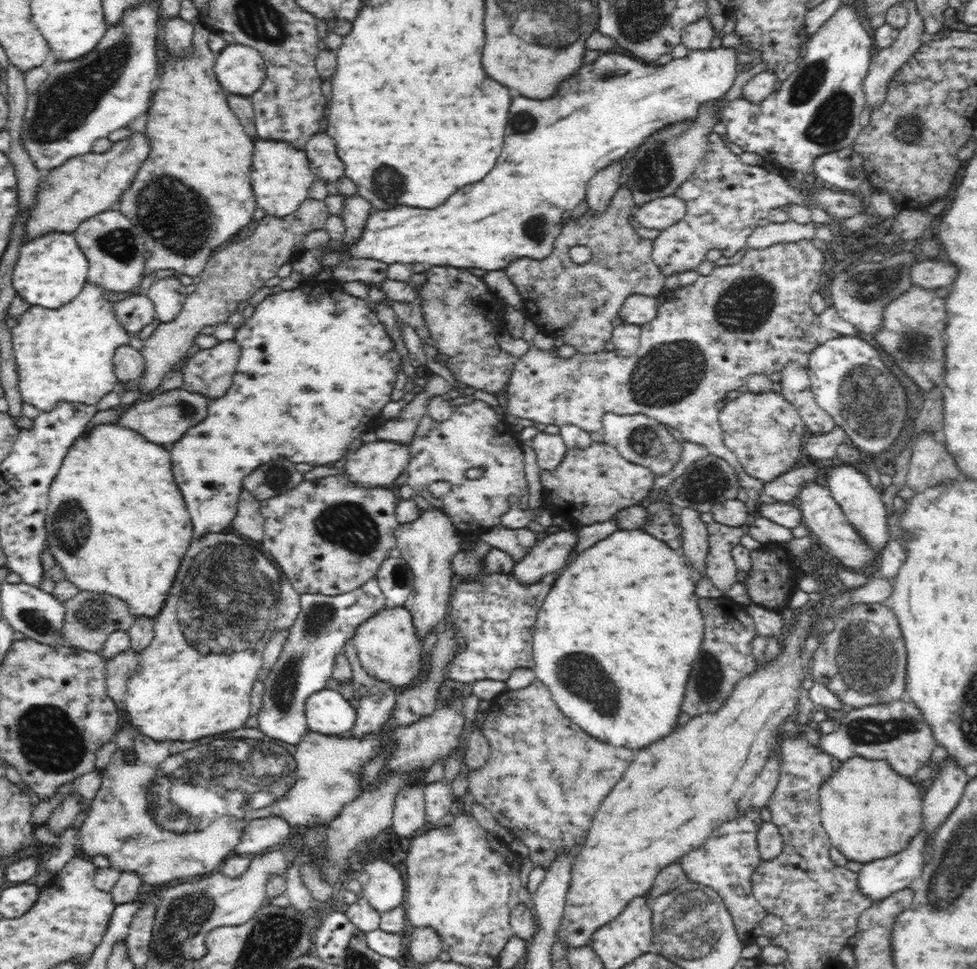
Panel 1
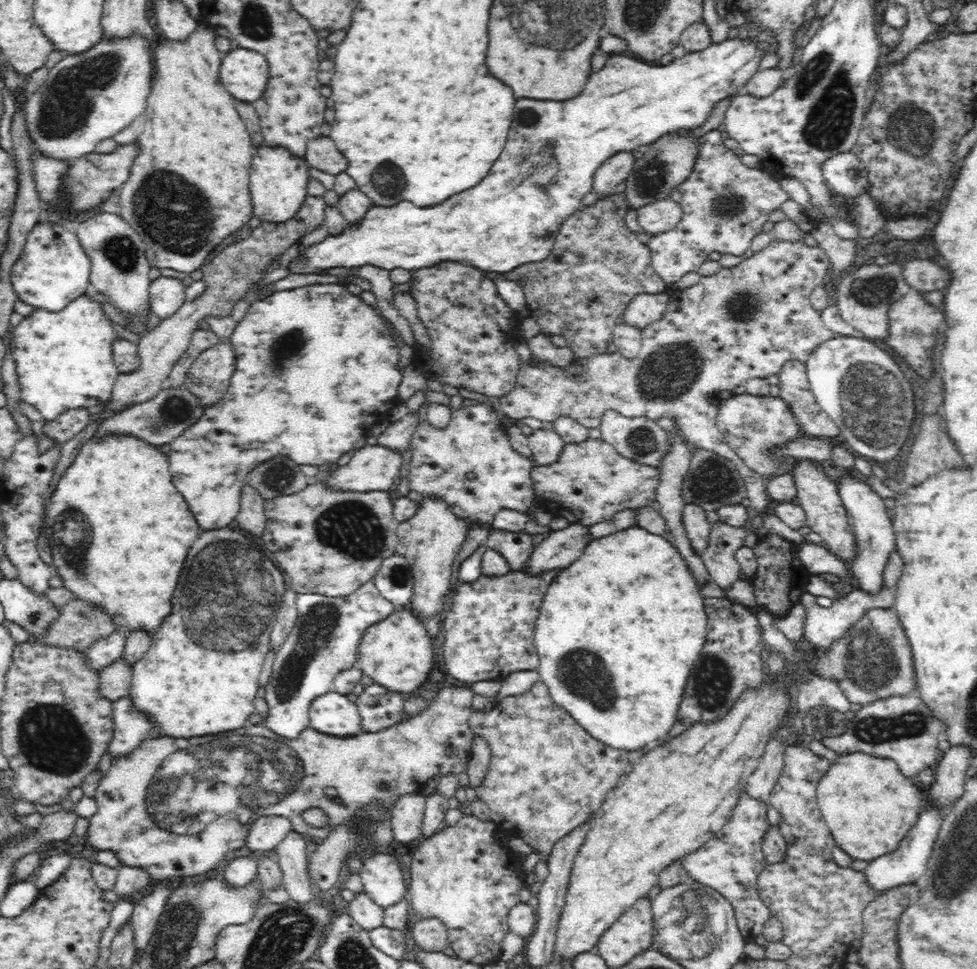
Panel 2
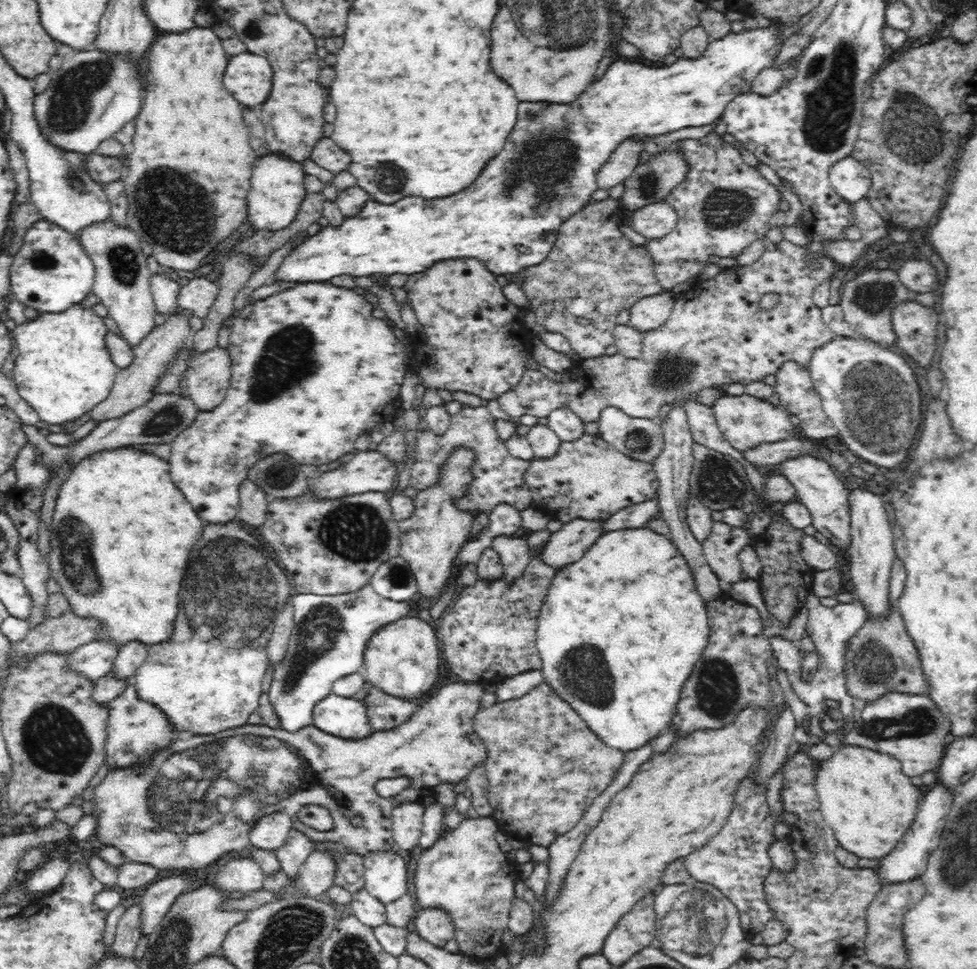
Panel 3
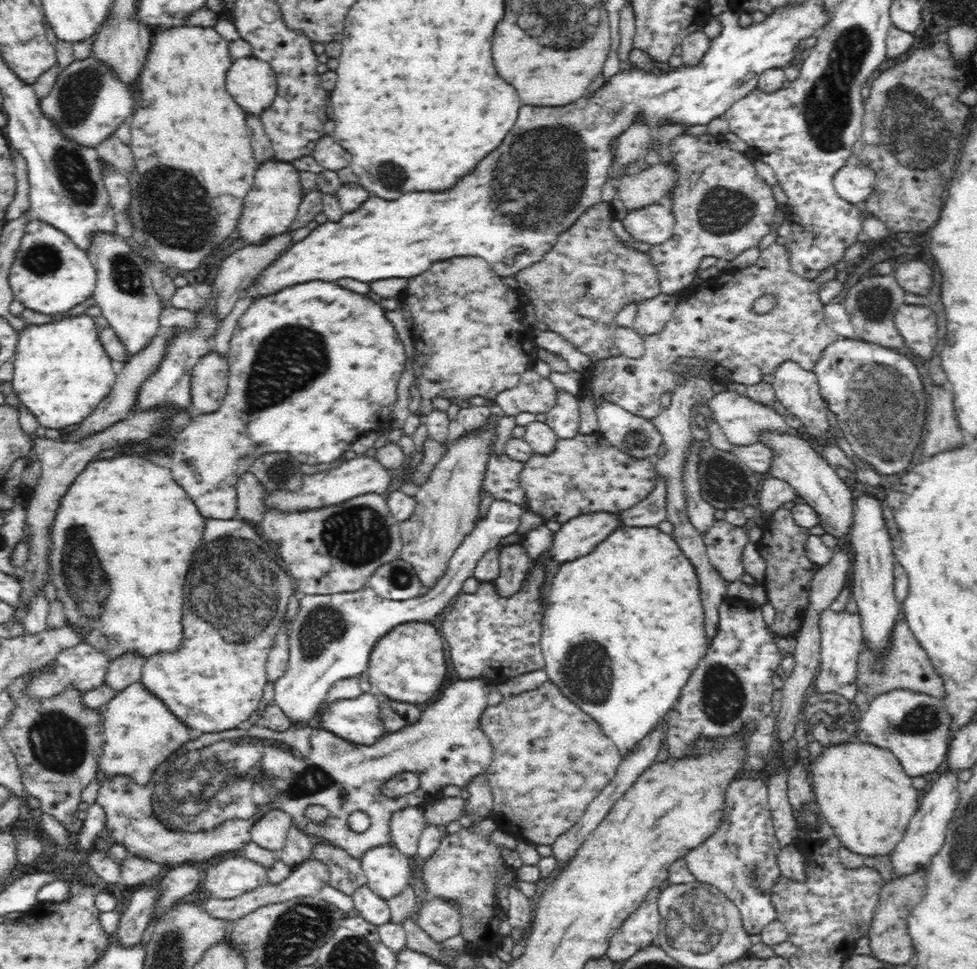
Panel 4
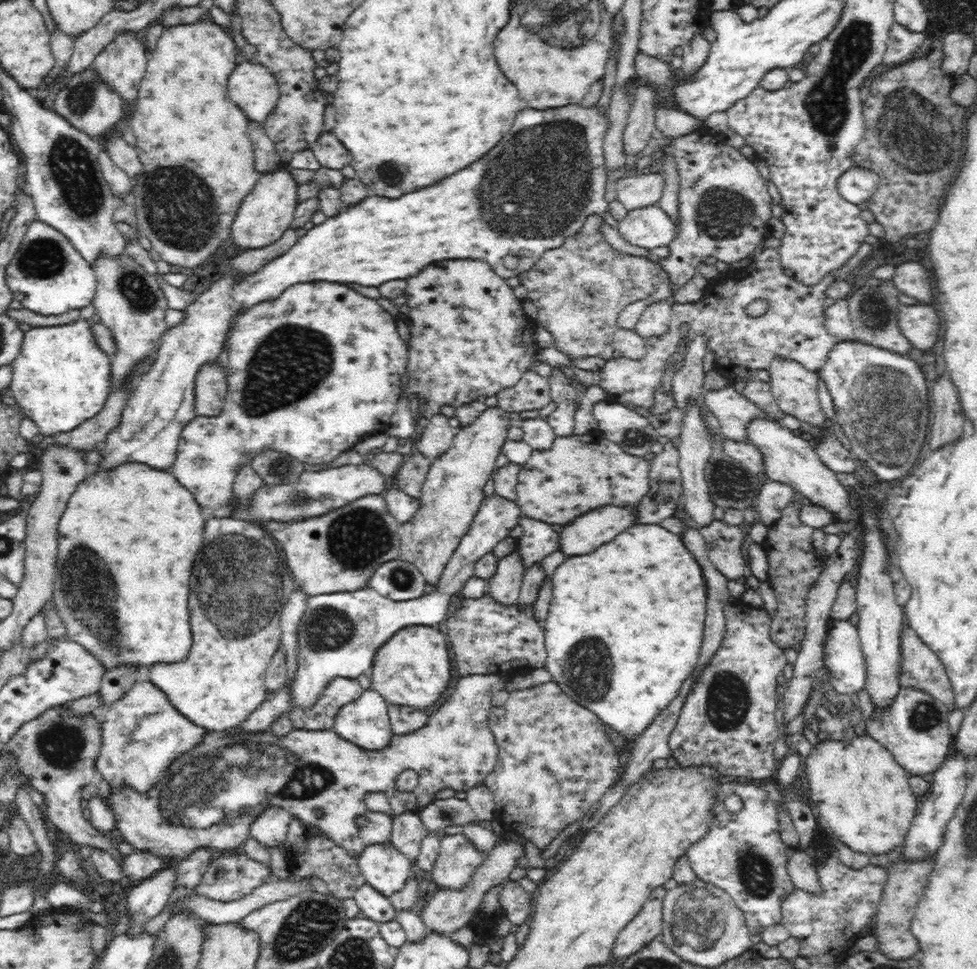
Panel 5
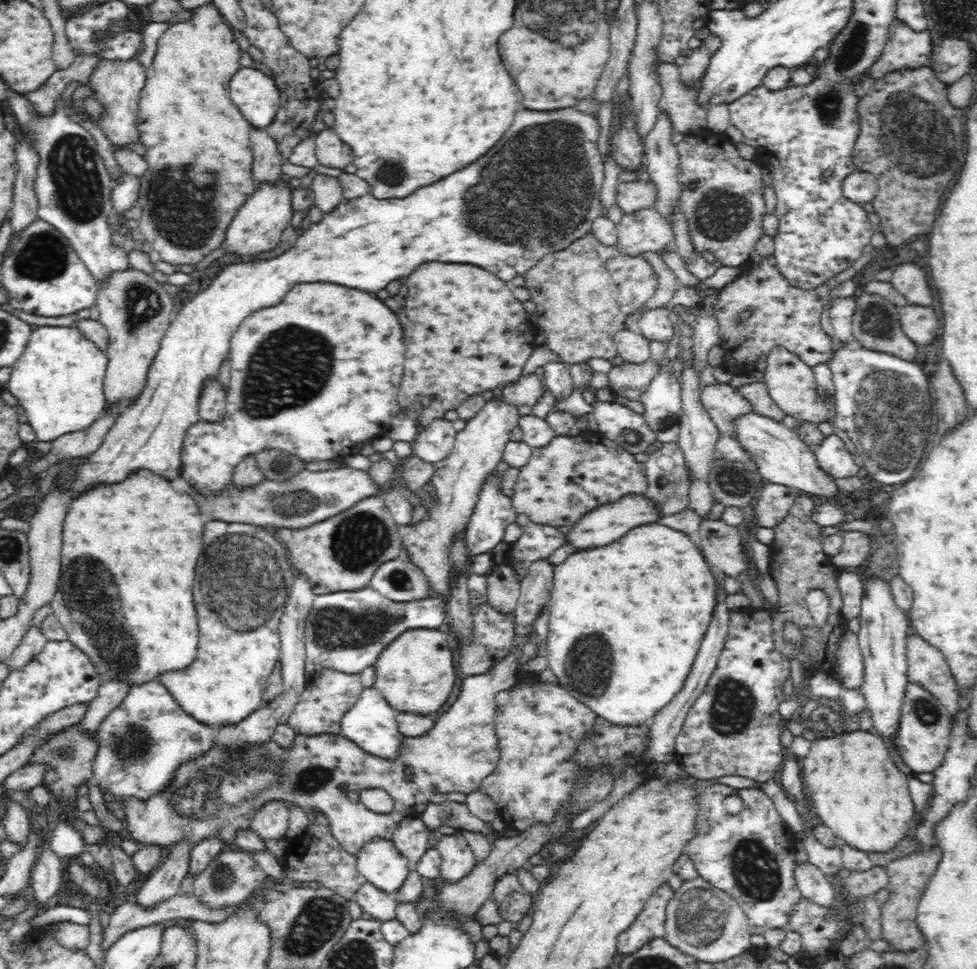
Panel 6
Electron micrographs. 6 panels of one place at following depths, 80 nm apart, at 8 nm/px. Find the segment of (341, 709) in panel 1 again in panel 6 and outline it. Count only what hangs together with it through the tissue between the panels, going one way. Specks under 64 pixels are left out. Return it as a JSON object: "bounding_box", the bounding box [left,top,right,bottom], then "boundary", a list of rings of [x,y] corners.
{"bounding_box":[341,688,405,759],"boundary":[[[365,688],[361,696],[341,718],[341,734],[355,742],[363,751],[383,759],[393,759],[399,755],[401,740],[405,737],[399,731],[394,709],[373,688]]]}

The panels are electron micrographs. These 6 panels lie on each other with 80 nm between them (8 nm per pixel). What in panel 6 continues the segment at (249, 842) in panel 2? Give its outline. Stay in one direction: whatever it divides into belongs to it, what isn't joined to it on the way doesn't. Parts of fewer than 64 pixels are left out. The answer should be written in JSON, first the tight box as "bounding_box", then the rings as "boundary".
{"bounding_box":[251,800,289,840],"boundary":[[[270,800],[254,812],[251,828],[262,840],[286,838],[289,828],[289,806],[281,800]]]}

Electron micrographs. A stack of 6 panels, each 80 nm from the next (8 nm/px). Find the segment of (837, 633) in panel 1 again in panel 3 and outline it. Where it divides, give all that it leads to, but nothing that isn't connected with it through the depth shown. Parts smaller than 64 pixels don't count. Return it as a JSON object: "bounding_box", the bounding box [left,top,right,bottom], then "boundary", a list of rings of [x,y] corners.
{"bounding_box":[846,610,930,702],"boundary":[[[895,610],[878,620],[868,619],[846,643],[846,691],[853,698],[867,702],[890,692],[927,695],[930,685],[924,676],[921,660],[913,640],[907,633],[902,616]]]}

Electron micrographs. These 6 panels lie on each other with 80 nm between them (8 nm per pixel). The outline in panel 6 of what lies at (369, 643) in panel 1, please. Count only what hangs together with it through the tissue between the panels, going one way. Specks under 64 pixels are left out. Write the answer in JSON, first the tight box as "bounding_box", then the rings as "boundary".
{"bounding_box":[373,628,457,717],"boundary":[[[418,628],[394,639],[373,664],[376,682],[373,688],[393,709],[436,717],[444,708],[456,682],[457,659],[451,636],[445,632]]]}

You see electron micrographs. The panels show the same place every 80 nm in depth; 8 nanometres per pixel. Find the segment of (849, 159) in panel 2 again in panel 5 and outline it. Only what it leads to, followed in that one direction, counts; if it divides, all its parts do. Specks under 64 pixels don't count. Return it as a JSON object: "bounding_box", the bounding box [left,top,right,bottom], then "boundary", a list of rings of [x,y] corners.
{"bounding_box":[837,166,879,205],"boundary":[[[852,166],[837,180],[838,192],[844,200],[860,205],[869,200],[879,185],[879,176],[871,170]]]}

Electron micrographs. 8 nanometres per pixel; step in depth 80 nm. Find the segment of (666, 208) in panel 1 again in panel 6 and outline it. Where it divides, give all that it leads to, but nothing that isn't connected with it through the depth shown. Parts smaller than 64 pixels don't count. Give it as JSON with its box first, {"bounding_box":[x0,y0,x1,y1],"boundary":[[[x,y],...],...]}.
{"bounding_box":[616,208,673,258],"boundary":[[[653,208],[624,215],[617,224],[616,248],[632,258],[643,252],[658,252],[673,242],[673,226]]]}

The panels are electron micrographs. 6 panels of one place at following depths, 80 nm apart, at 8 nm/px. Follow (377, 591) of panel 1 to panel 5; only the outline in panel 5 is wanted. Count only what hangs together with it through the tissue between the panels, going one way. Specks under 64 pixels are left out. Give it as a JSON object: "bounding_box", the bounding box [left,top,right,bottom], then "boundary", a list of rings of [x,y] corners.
{"bounding_box":[290,495,523,710],"boundary":[[[498,495],[483,496],[468,532],[462,536],[457,550],[434,591],[419,598],[395,601],[375,593],[372,588],[355,592],[334,592],[312,596],[307,600],[306,612],[298,626],[298,668],[290,686],[291,706],[310,710],[334,678],[358,678],[369,673],[376,651],[402,628],[414,626],[435,627],[446,621],[451,613],[451,600],[458,595],[475,572],[478,560],[493,552],[496,544],[519,525],[523,516],[515,501]]]}

